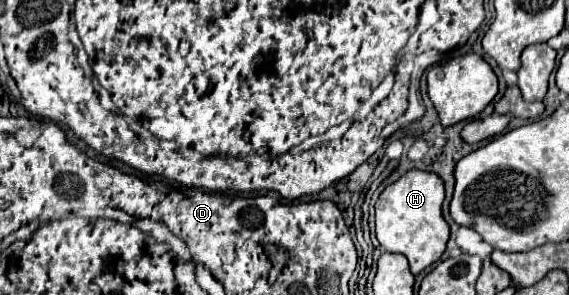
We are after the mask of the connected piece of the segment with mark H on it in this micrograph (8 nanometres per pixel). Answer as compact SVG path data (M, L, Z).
M412 169L388 185L376 201L376 239L386 253L402 253L410 261L412 275L436 263L446 251L450 227L442 217L444 183L436 173Z

